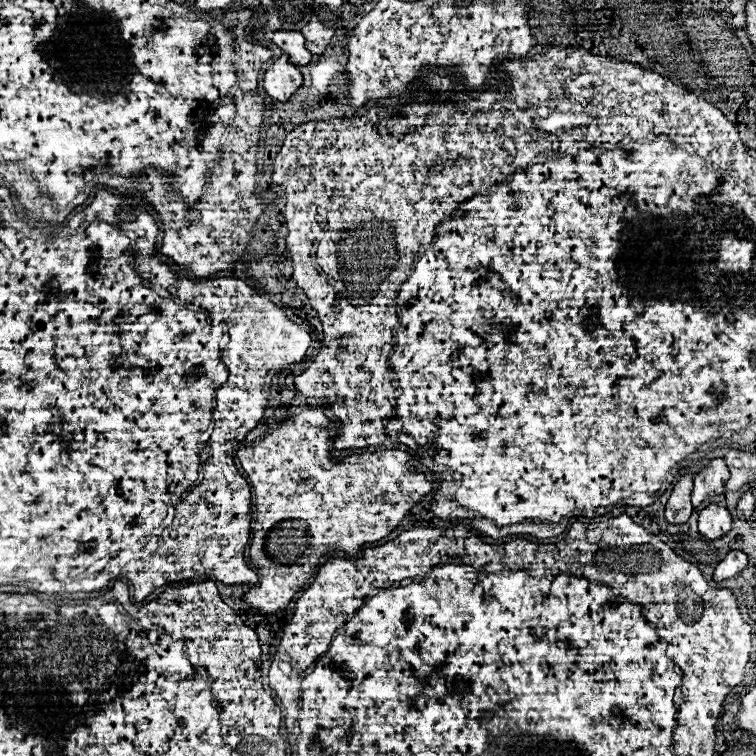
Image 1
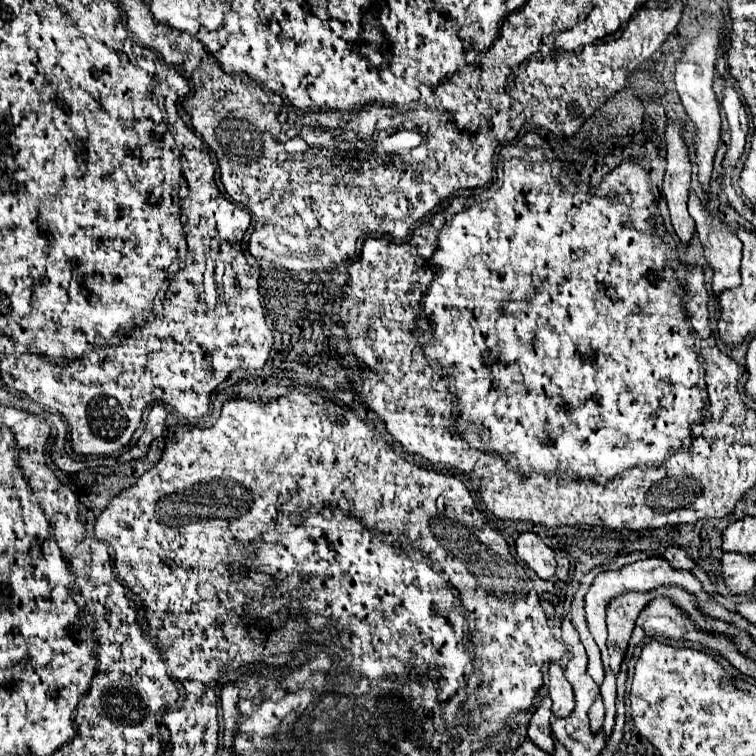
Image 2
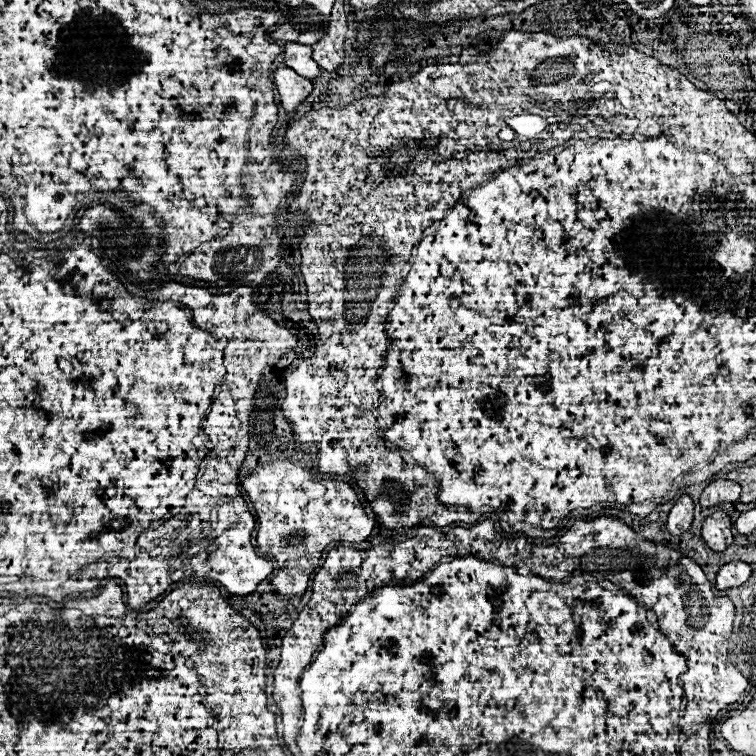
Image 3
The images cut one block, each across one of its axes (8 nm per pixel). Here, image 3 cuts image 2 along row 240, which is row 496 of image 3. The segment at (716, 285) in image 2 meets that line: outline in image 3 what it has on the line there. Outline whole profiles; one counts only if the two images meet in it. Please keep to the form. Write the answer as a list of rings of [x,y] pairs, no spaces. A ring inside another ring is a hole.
[[[714,480],[700,494],[700,504],[702,508],[712,508],[718,504],[738,504],[740,492],[740,486],[730,480]]]

